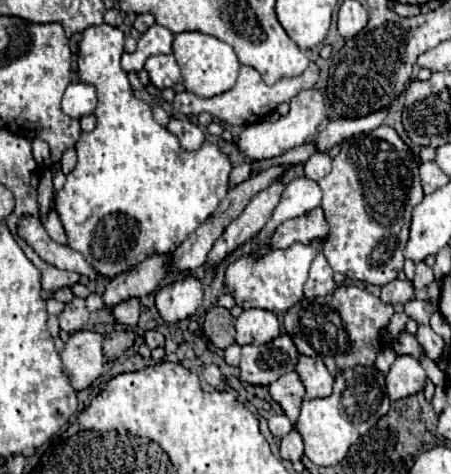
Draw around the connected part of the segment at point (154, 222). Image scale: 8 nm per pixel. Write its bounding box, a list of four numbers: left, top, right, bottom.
[55,23,233,279]

